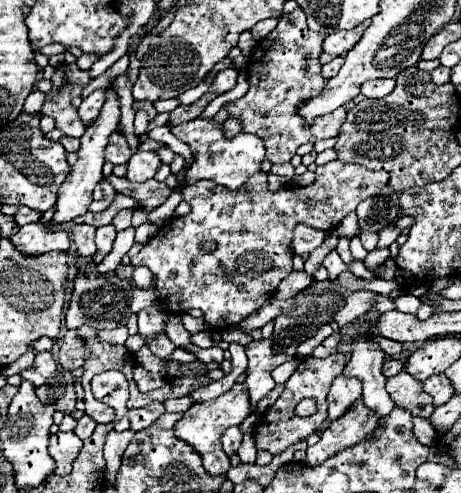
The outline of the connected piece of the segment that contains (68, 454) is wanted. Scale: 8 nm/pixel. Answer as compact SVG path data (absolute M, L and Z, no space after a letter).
M55 433L51 435L49 443L49 455L55 459L57 475L65 475L71 471L71 463L75 461L79 449L83 447L83 441L75 433Z

